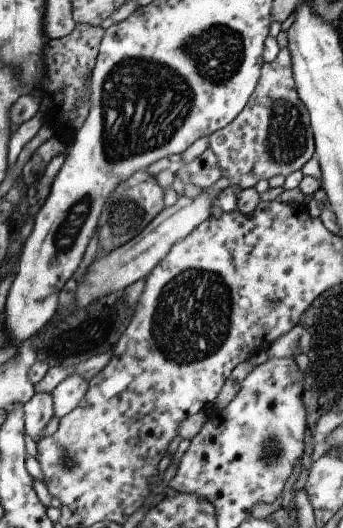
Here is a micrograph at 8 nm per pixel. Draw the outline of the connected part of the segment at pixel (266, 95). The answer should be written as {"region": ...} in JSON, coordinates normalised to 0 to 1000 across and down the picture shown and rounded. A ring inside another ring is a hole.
{"region":[[[837,89],[822,91],[810,97],[808,106],[790,117],[767,117],[758,129],[758,142],[749,150],[743,167],[732,176],[732,182],[720,188],[714,201],[703,206],[703,212],[679,223],[662,239],[653,239],[644,246],[627,248],[621,254],[606,258],[606,278],[618,284],[618,290],[630,295],[633,311],[638,318],[647,322],[647,333],[662,341],[662,345],[676,347],[679,356],[726,356],[743,352],[755,341],[781,341],[790,333],[808,333],[808,330],[819,330],[819,333],[837,333],[837,330],[848,330],[848,326],[860,326],[860,322],[875,322],[875,318],[907,299],[907,294],[915,290],[915,265],[910,259],[910,242],[904,241],[901,218],[889,199],[875,191],[869,178],[863,176],[860,157],[851,146],[851,129],[845,116],[845,98]]]}

